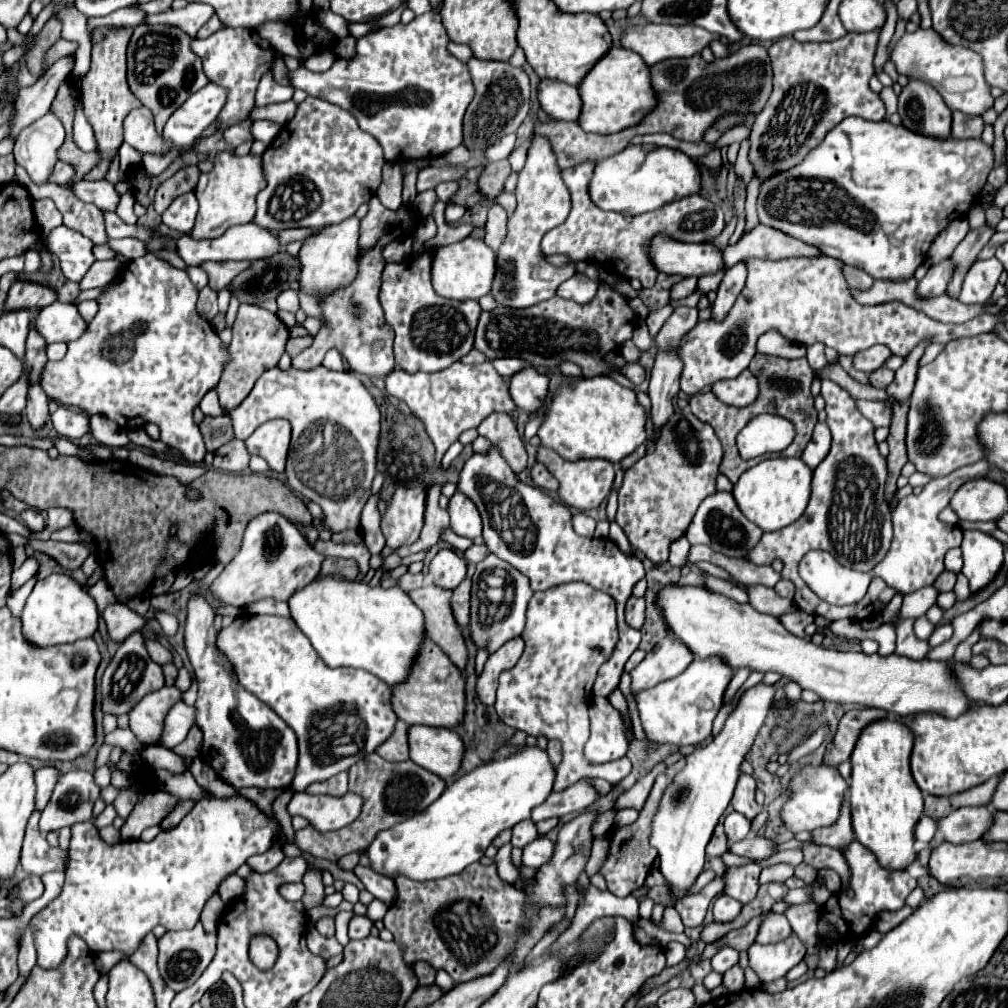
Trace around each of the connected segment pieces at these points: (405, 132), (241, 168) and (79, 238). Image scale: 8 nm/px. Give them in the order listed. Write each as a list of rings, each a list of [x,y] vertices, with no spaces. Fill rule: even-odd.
[[[429,11],[417,15],[409,25],[399,23],[395,27],[383,27],[377,33],[357,39],[359,53],[353,59],[337,59],[331,69],[323,73],[313,73],[305,67],[289,71],[289,83],[311,97],[335,103],[355,115],[359,127],[381,143],[387,161],[407,163],[411,159],[437,159],[463,143],[463,115],[475,93],[467,65],[449,55],[447,43],[449,37],[441,15]]]
[[[219,151],[213,159],[213,169],[201,173],[195,187],[195,197],[199,201],[197,223],[191,231],[195,239],[215,239],[221,237],[233,225],[251,223],[255,217],[255,197],[265,189],[267,179],[263,177],[263,159],[261,155],[239,157],[233,151]]]
[[[59,225],[49,233],[47,247],[49,253],[59,259],[61,271],[69,281],[81,281],[89,265],[95,261],[91,241],[65,225]]]

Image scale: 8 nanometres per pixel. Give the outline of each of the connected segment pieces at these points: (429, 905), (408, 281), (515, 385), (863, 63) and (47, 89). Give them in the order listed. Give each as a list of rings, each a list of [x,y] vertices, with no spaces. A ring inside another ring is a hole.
[[[469,865],[463,873],[455,877],[443,877],[443,881],[425,881],[417,883],[407,877],[397,877],[397,901],[389,907],[385,915],[385,927],[393,933],[395,941],[405,943],[405,959],[409,963],[415,961],[427,961],[435,969],[447,971],[455,983],[467,983],[475,977],[483,977],[487,973],[493,973],[505,959],[513,959],[513,965],[523,963],[523,959],[531,953],[531,949],[539,943],[543,933],[553,925],[559,923],[565,915],[565,907],[559,905],[559,909],[539,909],[539,913],[525,913],[523,905],[527,905],[527,895],[523,889],[517,889],[515,885],[505,883],[497,875],[497,865]],[[521,927],[527,927],[527,931],[521,933]]]
[[[431,251],[403,263],[387,263],[381,285],[385,321],[395,331],[395,361],[405,373],[437,373],[461,361],[473,349],[481,307],[477,301],[439,297],[431,287]]]
[[[533,367],[523,369],[523,373],[515,373],[509,383],[509,393],[515,405],[527,413],[533,413],[543,407],[547,399],[549,379]]]
[[[879,31],[847,33],[829,43],[799,43],[793,37],[783,37],[769,47],[773,91],[767,107],[757,115],[749,137],[749,161],[761,181],[801,163],[807,151],[817,147],[827,131],[845,117],[855,115],[867,121],[881,121],[885,117],[885,105],[869,89],[877,37]]]
[[[75,53],[61,57],[55,65],[51,65],[45,71],[43,77],[39,77],[35,81],[35,85],[19,91],[19,97],[15,101],[17,117],[9,131],[11,135],[19,135],[21,129],[29,127],[33,121],[43,117],[43,113],[47,113],[51,109],[51,103],[57,95],[59,83],[63,83],[69,77],[69,73],[73,71],[73,65],[75,65]]]

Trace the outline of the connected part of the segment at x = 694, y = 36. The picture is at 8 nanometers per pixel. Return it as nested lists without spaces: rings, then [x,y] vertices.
[[[645,23],[645,25],[629,25],[621,35],[621,45],[635,51],[637,55],[641,55],[641,59],[647,65],[655,65],[655,63],[659,63],[663,59],[671,59],[671,57],[693,57],[693,55],[701,53],[701,49],[707,47],[713,39],[715,39],[713,33],[709,33],[707,29],[695,27],[695,25]]]

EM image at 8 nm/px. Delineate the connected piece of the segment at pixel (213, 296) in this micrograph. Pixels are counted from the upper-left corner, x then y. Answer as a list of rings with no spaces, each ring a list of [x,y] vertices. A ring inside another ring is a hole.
[[[203,287],[199,291],[199,301],[197,301],[197,311],[201,317],[211,321],[219,311],[217,311],[217,293],[211,287]]]

